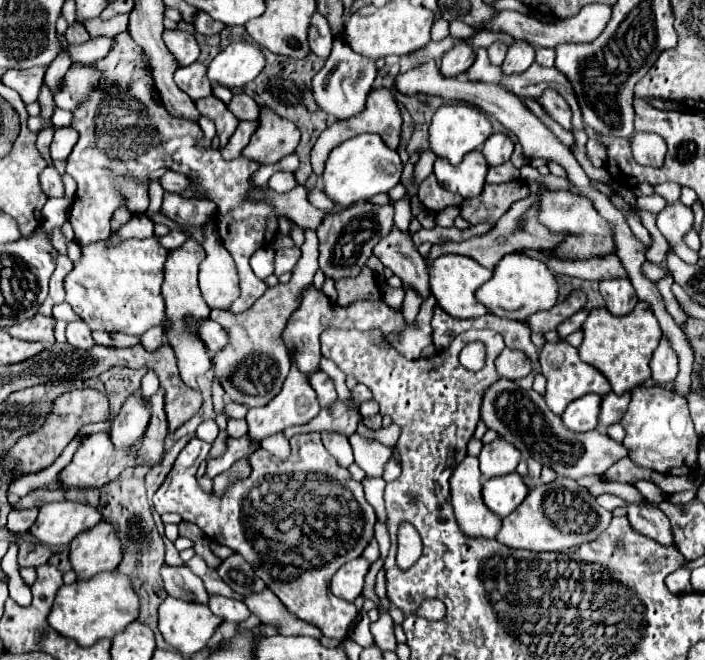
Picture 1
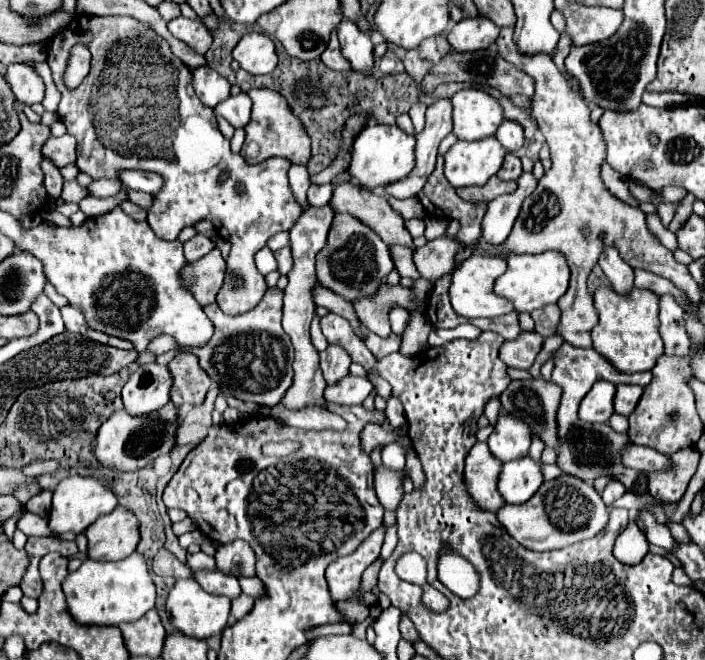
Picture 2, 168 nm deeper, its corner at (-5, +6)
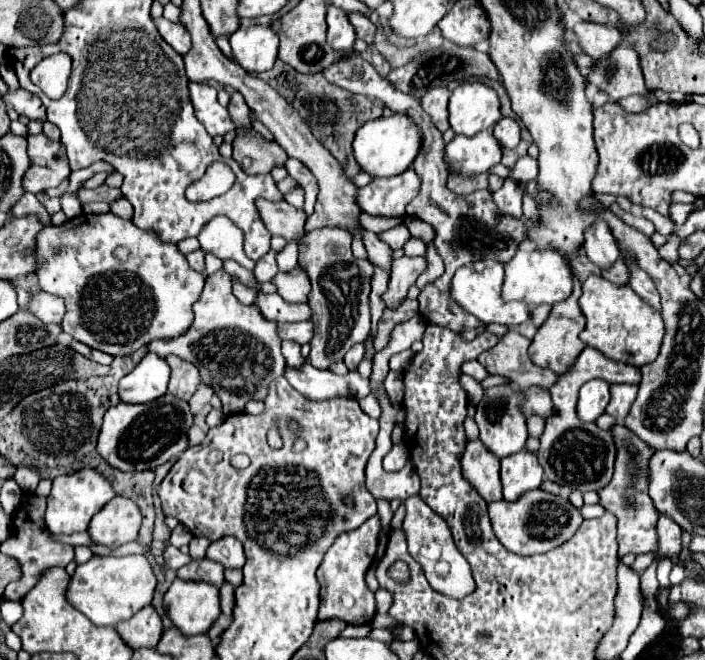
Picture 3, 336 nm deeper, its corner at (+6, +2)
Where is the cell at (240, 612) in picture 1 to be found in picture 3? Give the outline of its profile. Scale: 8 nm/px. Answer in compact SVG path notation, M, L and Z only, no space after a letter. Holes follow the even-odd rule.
M207 558L193 560L189 566L183 566L177 570L177 578L181 580L193 580L193 582L209 582L217 588L223 584L223 566L209 562Z

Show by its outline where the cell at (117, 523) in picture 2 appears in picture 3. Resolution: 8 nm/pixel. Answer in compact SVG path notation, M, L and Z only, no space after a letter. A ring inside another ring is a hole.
M115 496L101 514L93 518L89 524L89 536L93 544L103 544L109 548L119 548L137 538L141 526L141 514L137 504L129 502L129 498Z

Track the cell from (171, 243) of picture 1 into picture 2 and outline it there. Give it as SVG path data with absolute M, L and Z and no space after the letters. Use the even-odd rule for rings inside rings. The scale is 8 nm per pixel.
M198 234L198 236L194 236L192 240L184 242L184 254L186 254L186 260L188 260L188 262L200 260L200 258L202 258L204 254L208 254L212 248L216 248L216 244L214 244L210 238L202 236L202 234Z

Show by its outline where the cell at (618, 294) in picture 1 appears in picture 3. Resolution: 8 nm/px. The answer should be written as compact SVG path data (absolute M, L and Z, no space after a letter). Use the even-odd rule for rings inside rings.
M595 222L593 226L589 226L583 248L587 252L587 258L601 270L611 268L615 264L615 260L621 256L619 248L617 248L617 240L613 238L613 234L605 222Z

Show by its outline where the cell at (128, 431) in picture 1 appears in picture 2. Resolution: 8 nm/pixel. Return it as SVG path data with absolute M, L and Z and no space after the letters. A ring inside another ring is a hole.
M158 362L144 364L130 374L128 382L122 388L124 408L134 416L150 414L168 404L170 386L172 376L168 366L162 366Z

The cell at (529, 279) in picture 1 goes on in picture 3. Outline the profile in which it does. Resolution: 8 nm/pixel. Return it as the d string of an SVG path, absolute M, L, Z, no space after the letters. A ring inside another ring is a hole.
M519 250L509 262L505 262L505 282L501 290L503 300L521 300L531 307L541 304L554 305L571 294L571 270L567 262L555 250L543 252L523 252Z

